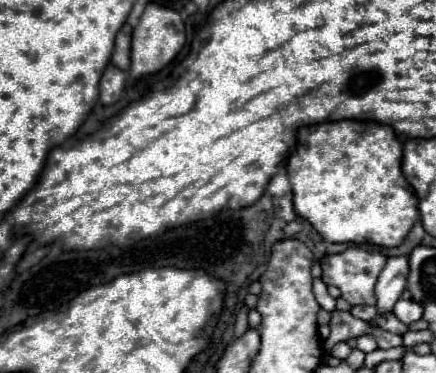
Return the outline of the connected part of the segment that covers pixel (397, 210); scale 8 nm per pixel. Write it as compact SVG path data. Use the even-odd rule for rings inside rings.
M339 121L301 127L297 133L297 151L287 163L295 213L307 219L329 243L401 245L417 219L417 197L401 173L401 157L403 145L389 125L377 125L375 121Z

